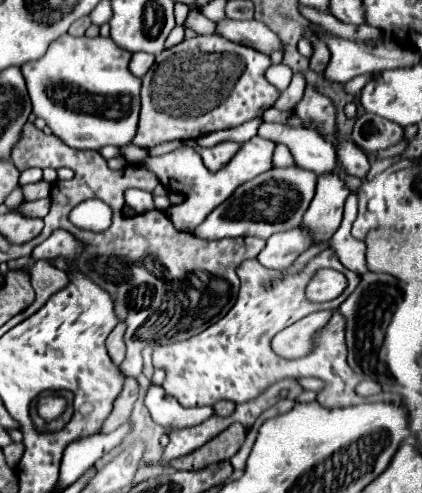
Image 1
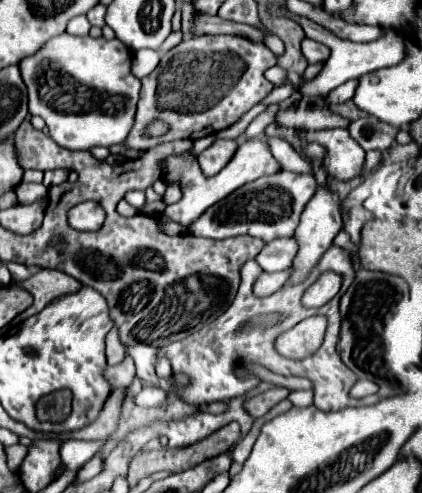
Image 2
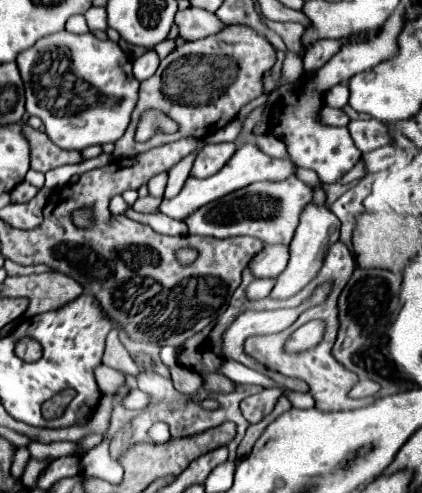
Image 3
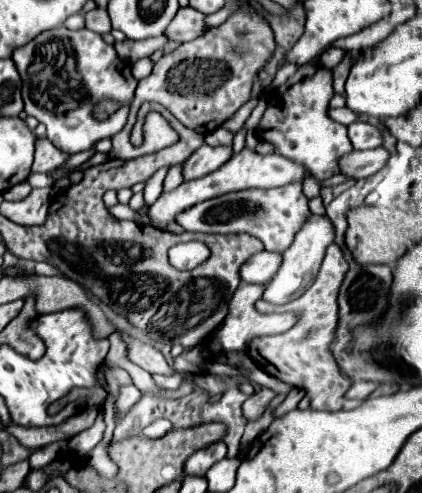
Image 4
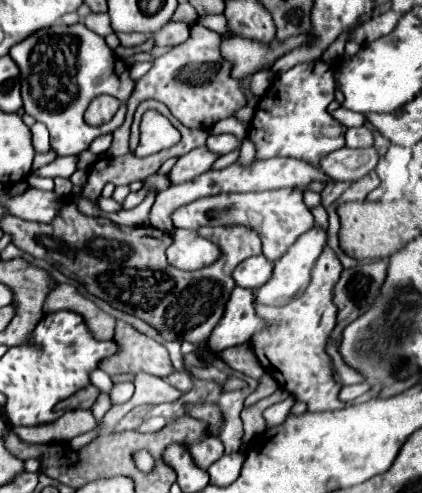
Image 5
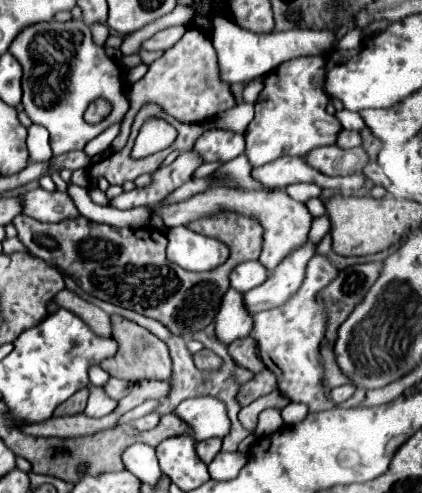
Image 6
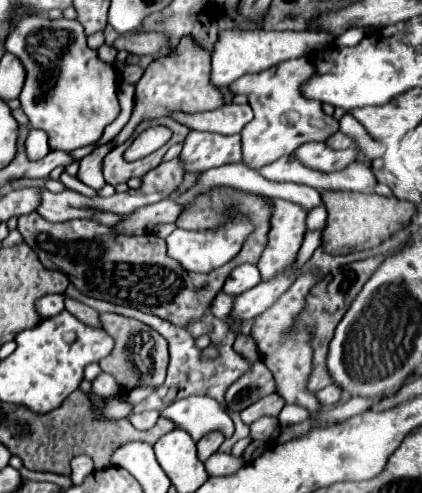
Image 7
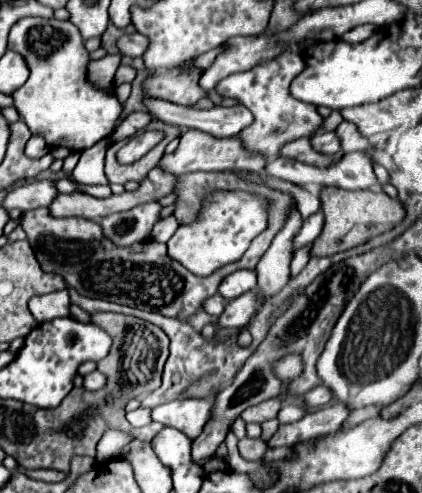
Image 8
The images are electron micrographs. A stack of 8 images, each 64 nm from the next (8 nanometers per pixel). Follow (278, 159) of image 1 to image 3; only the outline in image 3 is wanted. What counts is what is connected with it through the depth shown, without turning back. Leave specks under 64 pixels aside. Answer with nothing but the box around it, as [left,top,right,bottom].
[256,134,320,190]

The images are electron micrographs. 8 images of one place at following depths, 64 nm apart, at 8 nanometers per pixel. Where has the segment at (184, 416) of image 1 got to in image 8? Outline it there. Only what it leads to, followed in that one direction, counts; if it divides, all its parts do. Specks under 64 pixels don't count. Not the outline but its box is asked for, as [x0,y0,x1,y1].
[84,370,106,390]

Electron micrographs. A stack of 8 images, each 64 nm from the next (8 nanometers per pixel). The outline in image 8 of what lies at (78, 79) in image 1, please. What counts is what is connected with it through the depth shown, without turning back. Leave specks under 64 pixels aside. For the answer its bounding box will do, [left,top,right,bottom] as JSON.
[8,18,122,150]

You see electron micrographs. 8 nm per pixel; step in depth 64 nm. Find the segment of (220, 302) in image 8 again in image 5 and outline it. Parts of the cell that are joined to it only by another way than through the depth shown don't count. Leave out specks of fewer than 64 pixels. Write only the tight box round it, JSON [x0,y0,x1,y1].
[208,288,262,352]

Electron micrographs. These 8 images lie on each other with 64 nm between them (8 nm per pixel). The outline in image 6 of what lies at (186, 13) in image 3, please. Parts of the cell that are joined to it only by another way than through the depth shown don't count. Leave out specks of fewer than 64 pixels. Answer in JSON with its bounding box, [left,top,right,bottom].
[140,26,186,50]

